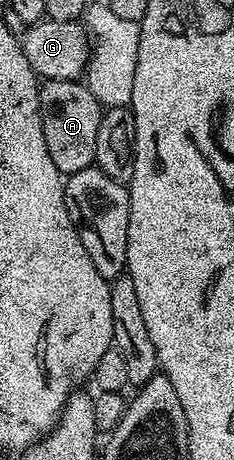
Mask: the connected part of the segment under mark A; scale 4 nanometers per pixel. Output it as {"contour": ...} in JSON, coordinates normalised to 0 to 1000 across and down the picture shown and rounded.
{"contour":[[[205,174],[167,189],[171,248],[188,309],[205,309],[205,335],[252,378],[338,374],[402,357],[410,291],[444,241],[440,228],[333,174]]]}

